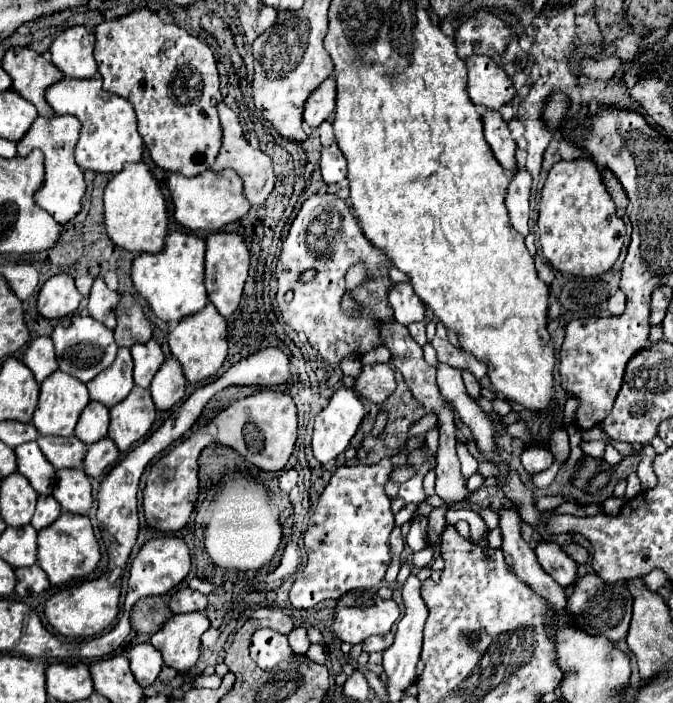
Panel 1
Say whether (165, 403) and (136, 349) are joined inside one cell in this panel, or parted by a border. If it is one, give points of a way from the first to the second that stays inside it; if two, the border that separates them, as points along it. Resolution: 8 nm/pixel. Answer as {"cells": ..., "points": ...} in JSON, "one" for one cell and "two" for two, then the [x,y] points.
{"cells":"two","points":[[149,389],[157,370],[159,370],[161,364],[166,359]]}

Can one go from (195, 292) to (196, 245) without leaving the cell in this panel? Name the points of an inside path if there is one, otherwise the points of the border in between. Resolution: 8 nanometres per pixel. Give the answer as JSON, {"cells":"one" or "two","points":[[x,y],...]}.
{"cells":"one","points":[[184,275]]}

